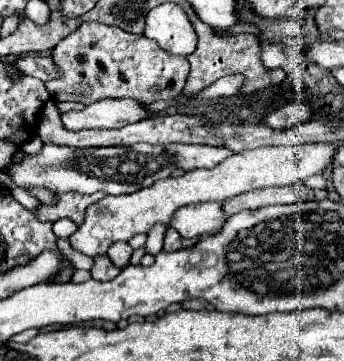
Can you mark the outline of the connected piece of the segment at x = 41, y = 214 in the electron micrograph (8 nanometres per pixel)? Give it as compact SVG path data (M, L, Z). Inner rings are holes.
M97 191L93 195L83 195L83 193L55 193L55 203L39 203L35 209L33 209L33 215L41 221L59 221L63 217L71 219L75 225L81 225L83 219L85 219L85 209L87 205L91 203L97 203L99 199L105 197L103 191Z

